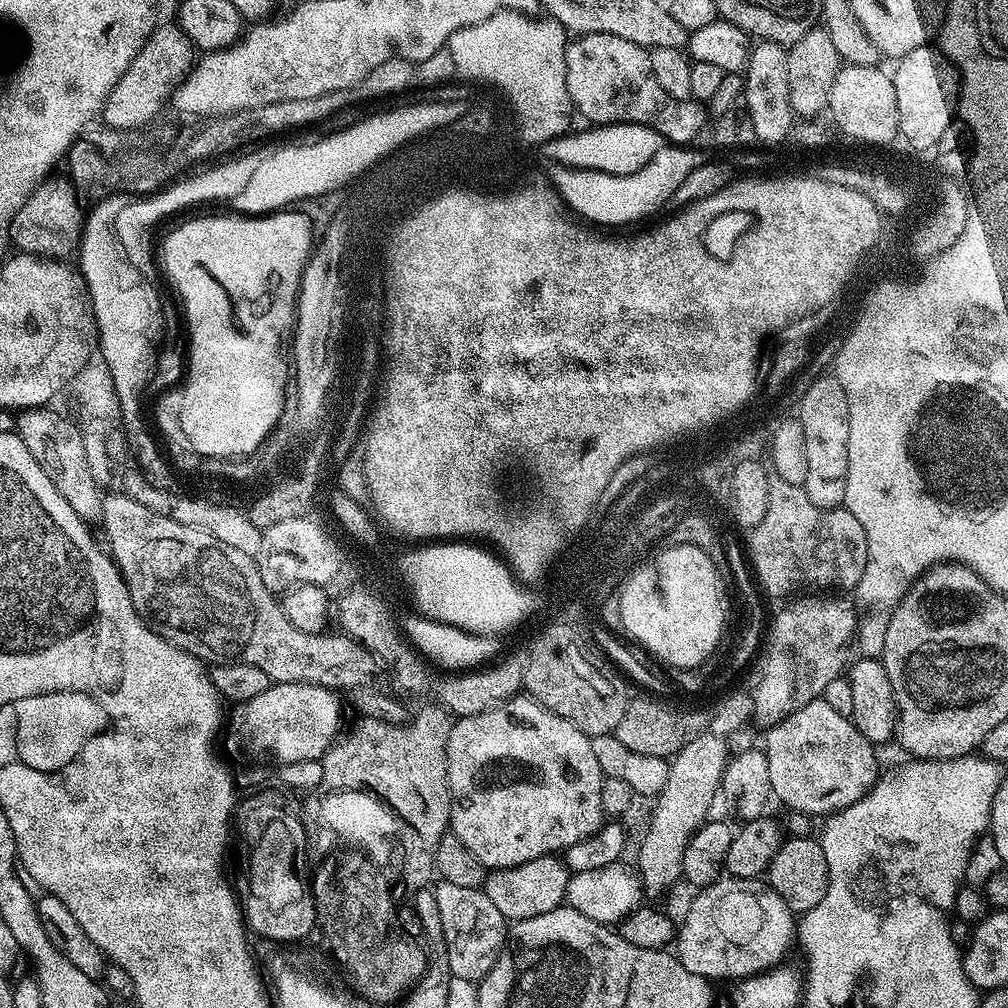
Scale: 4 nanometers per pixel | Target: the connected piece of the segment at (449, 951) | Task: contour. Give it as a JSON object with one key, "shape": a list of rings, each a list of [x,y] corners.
{"shape":[[[440,880],[435,885],[438,914],[442,917],[442,934],[446,942],[446,958],[451,975],[477,982],[483,980],[494,966],[504,944],[506,921],[498,914],[494,902],[479,888],[454,886],[454,882]]]}

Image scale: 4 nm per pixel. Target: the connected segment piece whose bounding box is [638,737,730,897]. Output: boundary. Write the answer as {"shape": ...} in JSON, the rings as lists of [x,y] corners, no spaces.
{"shape":[[[704,737],[690,744],[682,757],[674,757],[668,765],[666,786],[655,797],[656,809],[648,820],[644,841],[640,844],[640,868],[638,875],[642,881],[645,897],[660,896],[668,892],[676,883],[681,883],[684,871],[682,860],[686,846],[700,825],[709,819],[708,811],[712,803],[721,795],[723,772],[727,768],[730,752],[718,739]]]}

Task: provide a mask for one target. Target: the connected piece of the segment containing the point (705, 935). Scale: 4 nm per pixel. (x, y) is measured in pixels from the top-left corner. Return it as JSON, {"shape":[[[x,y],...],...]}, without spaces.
{"shape":[[[725,875],[723,878],[706,885],[695,893],[696,897],[688,904],[688,913],[684,921],[679,921],[678,931],[674,937],[674,952],[690,970],[690,974],[705,976],[710,982],[716,980],[732,980],[739,982],[747,976],[756,976],[769,968],[777,967],[780,960],[788,952],[788,947],[794,944],[798,932],[798,924],[794,914],[782,902],[782,898],[763,879],[738,880],[734,876]]]}

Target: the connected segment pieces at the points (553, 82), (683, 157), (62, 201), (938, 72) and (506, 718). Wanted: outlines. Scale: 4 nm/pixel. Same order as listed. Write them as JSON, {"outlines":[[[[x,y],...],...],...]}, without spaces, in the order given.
{"outlines":[[[[500,12],[486,22],[458,30],[448,39],[446,45],[446,49],[453,54],[456,71],[463,70],[467,73],[467,81],[471,76],[487,77],[488,80],[500,81],[500,84],[507,87],[522,112],[532,142],[538,140],[547,142],[565,135],[569,131],[574,109],[570,94],[567,92],[567,66],[564,57],[566,32],[555,22],[548,24],[540,24],[537,19],[529,18],[519,12]]],[[[665,144],[642,170],[632,175],[608,175],[554,164],[550,176],[556,179],[556,184],[560,184],[558,192],[564,192],[564,196],[568,196],[568,200],[572,200],[580,212],[588,212],[588,217],[596,220],[629,220],[635,225],[643,216],[658,211],[666,202],[668,204],[686,177],[708,161],[707,155],[694,148]]],[[[49,178],[40,183],[30,198],[26,198],[22,210],[14,214],[14,222],[10,222],[8,238],[11,247],[20,254],[67,261],[67,256],[71,252],[73,255],[80,247],[80,233],[84,231],[86,219],[85,209],[80,209],[80,200],[75,191],[77,189],[68,178]]],[[[932,46],[910,50],[910,54],[895,61],[896,72],[891,73],[894,94],[898,94],[904,132],[912,144],[937,147],[958,112],[960,103],[960,73],[943,52]]],[[[527,694],[513,695],[509,699],[500,701],[493,708],[486,709],[485,712],[459,717],[453,723],[448,739],[448,794],[452,798],[451,835],[457,836],[466,846],[466,850],[470,850],[470,854],[474,854],[474,858],[481,860],[485,869],[488,870],[513,868],[522,862],[530,862],[534,858],[563,853],[570,846],[574,846],[574,842],[582,842],[582,838],[590,838],[590,834],[594,834],[606,823],[606,817],[602,810],[604,778],[604,771],[600,769],[597,760],[594,759],[594,746],[587,734],[578,730],[578,726],[566,722],[566,718],[546,710],[531,696]]]]}

